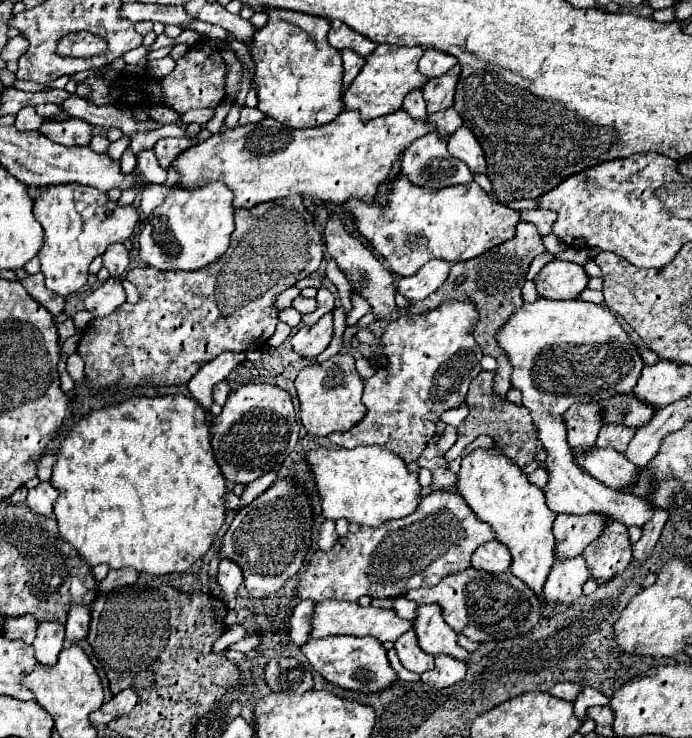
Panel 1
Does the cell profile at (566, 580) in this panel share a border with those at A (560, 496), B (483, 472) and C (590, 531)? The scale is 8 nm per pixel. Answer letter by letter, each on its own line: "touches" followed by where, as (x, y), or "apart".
A: apart
B: touches (546, 579)
C: touches (567, 558)

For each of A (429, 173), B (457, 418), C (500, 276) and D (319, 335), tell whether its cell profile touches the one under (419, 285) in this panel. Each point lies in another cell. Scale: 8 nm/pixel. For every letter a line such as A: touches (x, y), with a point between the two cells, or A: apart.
A: apart
B: apart
C: touches (420, 299)
D: apart

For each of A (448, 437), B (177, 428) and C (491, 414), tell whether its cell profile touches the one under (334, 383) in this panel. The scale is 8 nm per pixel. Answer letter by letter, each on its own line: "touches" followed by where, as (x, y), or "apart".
A: apart
B: apart
C: apart

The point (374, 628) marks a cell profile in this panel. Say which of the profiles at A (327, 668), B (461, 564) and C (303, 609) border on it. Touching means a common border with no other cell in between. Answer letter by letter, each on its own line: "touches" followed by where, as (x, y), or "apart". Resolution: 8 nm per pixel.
A: touches (346, 634)
B: touches (338, 599)
C: touches (313, 618)

